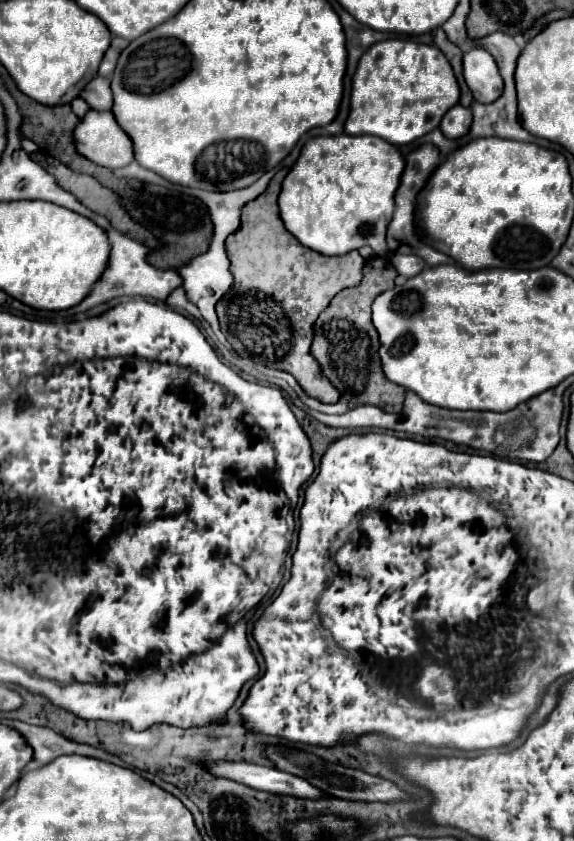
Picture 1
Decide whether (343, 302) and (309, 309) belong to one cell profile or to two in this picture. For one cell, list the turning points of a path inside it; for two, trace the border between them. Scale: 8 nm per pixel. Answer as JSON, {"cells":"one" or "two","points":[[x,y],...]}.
{"cells":"two","points":[[319,363],[310,353],[314,323],[317,321],[319,314],[340,291],[356,286],[361,282],[364,261]]}

